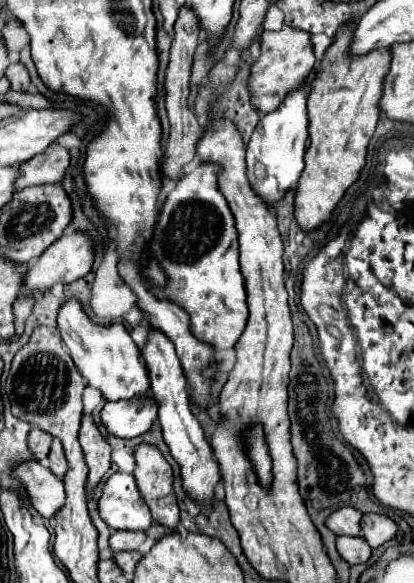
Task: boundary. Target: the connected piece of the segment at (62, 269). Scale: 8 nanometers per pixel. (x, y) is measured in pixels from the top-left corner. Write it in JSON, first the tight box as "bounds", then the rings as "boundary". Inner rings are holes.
{"bounds":[23,231,93,291],"boundary":[[[77,231],[65,233],[33,265],[27,267],[27,271],[23,273],[23,287],[27,291],[47,291],[55,283],[65,285],[65,283],[71,283],[71,281],[85,277],[89,273],[91,265],[93,265],[93,243],[91,243],[91,239],[83,233],[77,233]]]}

